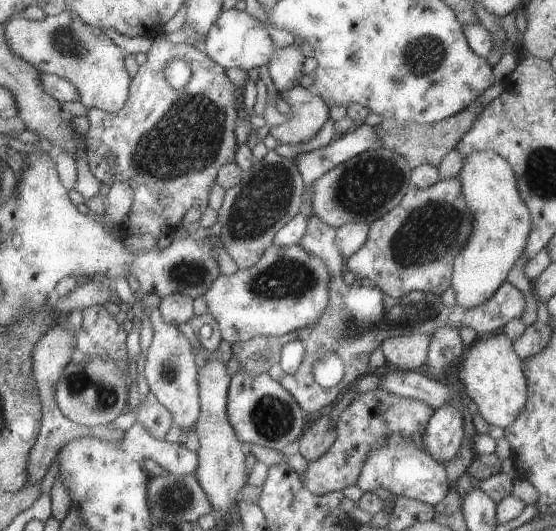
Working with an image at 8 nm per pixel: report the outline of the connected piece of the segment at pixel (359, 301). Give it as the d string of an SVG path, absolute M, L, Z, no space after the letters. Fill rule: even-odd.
M311 215L306 219L306 228L297 243L301 249L318 257L326 265L328 300L318 322L280 336L255 336L244 342L230 344L232 356L237 359L240 370L252 376L261 372L269 375L293 396L305 415L324 410L329 403L335 401L339 393L345 393L352 388L357 379L365 376L369 368L371 351L377 349L385 338L409 335L411 332L431 335L438 327L444 325L457 329L462 326L471 327L478 338L493 334L497 329L503 328L509 320L517 319L523 313L522 293L507 281L499 284L487 301L467 309L457 303L452 306L444 305L440 294L410 291L395 299L384 294L367 278L355 278L350 285L345 285L341 280L344 271L340 269L340 260L343 256L336 248L335 234L336 229L323 224L316 215ZM295 339L304 345L304 354L295 373L288 375L279 366L279 353L287 341L295 341ZM326 353L337 354L344 365L343 377L330 388L317 385L313 374L309 371L314 361L322 358Z

